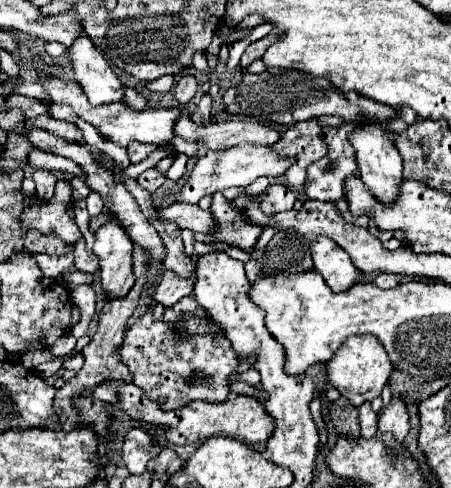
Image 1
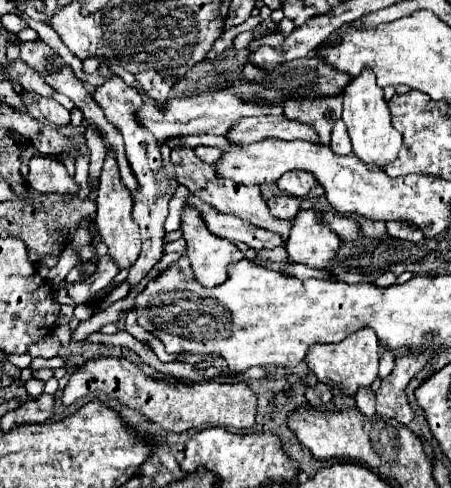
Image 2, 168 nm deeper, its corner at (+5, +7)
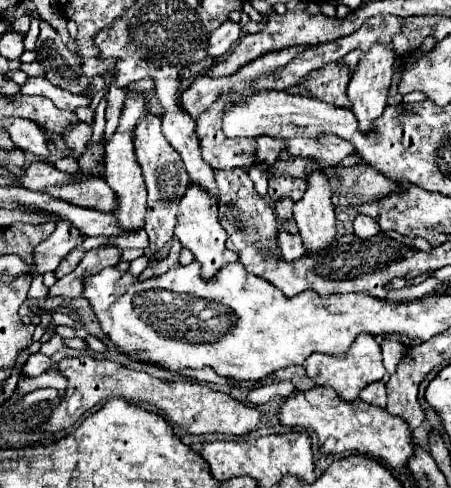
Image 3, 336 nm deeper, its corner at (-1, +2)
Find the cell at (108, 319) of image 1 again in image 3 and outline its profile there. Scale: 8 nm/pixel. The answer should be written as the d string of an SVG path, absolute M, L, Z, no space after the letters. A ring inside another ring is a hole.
M148 114L140 120L140 124L134 130L134 144L136 144L136 158L142 166L146 190L148 190L148 210L146 210L146 234L150 238L150 250L160 250L166 246L174 236L176 226L176 212L178 202L184 196L184 190L188 188L188 174L184 170L180 154L166 142L160 126L160 118L154 114Z

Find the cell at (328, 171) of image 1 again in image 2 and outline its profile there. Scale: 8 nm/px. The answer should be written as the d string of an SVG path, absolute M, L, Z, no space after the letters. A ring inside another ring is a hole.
M290 171L278 179L278 189L286 195L294 197L306 197L312 187L316 187L318 181L312 173L306 171Z

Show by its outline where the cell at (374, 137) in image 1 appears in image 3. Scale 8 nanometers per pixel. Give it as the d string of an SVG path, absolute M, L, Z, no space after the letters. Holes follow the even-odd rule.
M372 46L372 50L368 50L362 56L356 70L352 72L352 78L350 78L350 84L348 84L348 98L352 102L352 112L356 114L360 128L364 132L366 132L366 128L372 126L372 122L376 118L380 118L380 114L386 108L386 96L388 96L390 80L396 72L394 62L396 62L396 52L394 52L392 46Z

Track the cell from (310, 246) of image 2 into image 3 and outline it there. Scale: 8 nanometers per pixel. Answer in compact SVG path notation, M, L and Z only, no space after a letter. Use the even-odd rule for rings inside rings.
M310 170L306 194L294 204L294 220L298 224L304 246L310 254L326 248L336 236L336 214L330 202L332 188L320 170Z

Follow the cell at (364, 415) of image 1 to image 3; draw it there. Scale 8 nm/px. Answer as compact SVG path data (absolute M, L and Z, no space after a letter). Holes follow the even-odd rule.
M372 382L372 384L368 384L368 386L360 392L360 398L362 398L364 402L368 402L368 404L386 408L386 386L384 386L384 382Z

